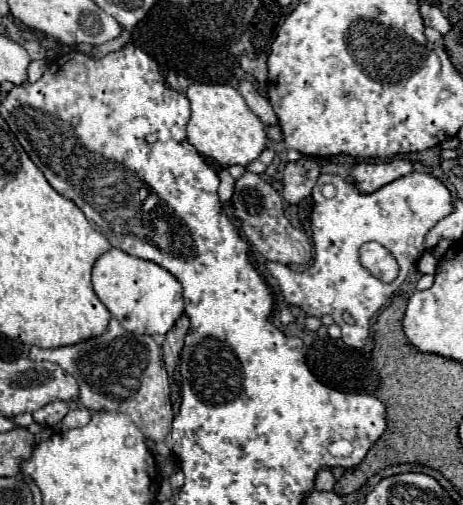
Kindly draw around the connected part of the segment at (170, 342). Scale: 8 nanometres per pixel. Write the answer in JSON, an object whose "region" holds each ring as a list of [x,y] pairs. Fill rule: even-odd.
{"region":[[[183,313],[177,323],[167,331],[165,335],[165,343],[163,343],[163,361],[165,361],[165,367],[167,367],[167,373],[173,377],[173,371],[175,371],[175,365],[177,365],[177,359],[179,359],[179,353],[183,349],[183,339],[189,331],[189,317]]]}

